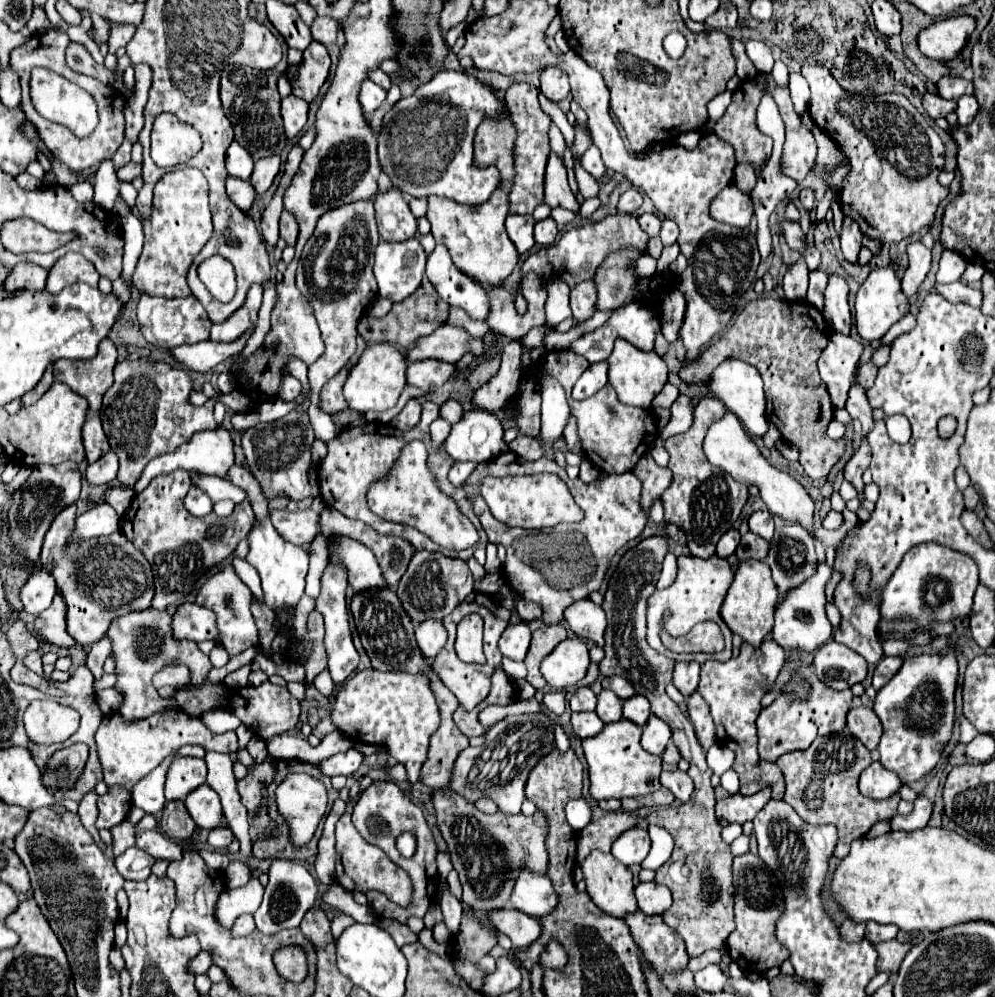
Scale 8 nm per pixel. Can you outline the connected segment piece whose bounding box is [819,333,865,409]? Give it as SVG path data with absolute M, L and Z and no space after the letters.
M833 333L827 349L819 359L819 373L829 389L835 409L845 407L851 375L863 349L865 349L865 343L861 339L841 337L841 333Z

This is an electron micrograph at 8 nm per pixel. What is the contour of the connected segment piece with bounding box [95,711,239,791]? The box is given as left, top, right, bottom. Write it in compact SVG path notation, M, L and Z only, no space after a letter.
M165 711L149 717L147 721L135 721L133 725L121 721L117 713L105 715L99 731L95 733L99 759L103 765L103 779L109 785L125 785L129 791L135 787L139 779L149 775L157 765L163 763L165 757L173 755L183 745L201 745L207 751L217 753L237 753L239 743L235 733L215 735L205 725L199 725L197 719L179 715L177 711Z

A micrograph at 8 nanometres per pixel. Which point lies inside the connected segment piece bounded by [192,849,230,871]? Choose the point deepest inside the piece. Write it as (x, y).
(214, 860)

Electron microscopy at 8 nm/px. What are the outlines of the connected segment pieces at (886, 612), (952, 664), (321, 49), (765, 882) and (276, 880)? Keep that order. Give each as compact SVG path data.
M921 543L903 557L895 575L881 591L881 617L889 617L889 621L893 621L893 617L911 617L921 629L927 629L929 621L967 617L977 583L977 565L967 553L937 543Z
M947 649L943 653L933 655L915 655L905 659L899 673L877 693L875 697L875 713L883 723L883 737L879 743L879 761L885 769L895 771L903 783L911 783L927 775L939 761L941 749L949 743L955 723L955 687L957 687L957 655L955 649Z
M313 41L303 51L303 61L297 65L295 77L289 79L293 87L293 95L311 103L319 95L323 83L327 81L329 67L331 67L331 59L325 45Z
M745 853L733 861L733 887L735 887L735 923L737 929L729 935L727 951L731 959L745 971L745 973L763 973L771 967L779 967L787 957L789 951L781 945L775 937L775 923L785 909L785 899L781 885L773 871L759 859L759 855Z
M273 859L269 867L269 883L265 887L263 903L255 911L257 929L265 935L271 935L281 929L299 927L303 915L315 905L317 893L319 893L319 885L303 865L299 865L297 861L289 861L289 859Z

